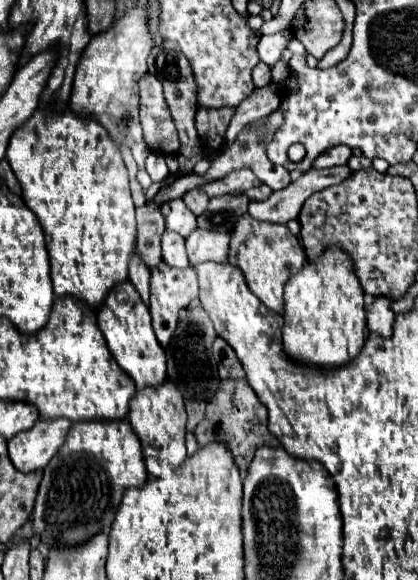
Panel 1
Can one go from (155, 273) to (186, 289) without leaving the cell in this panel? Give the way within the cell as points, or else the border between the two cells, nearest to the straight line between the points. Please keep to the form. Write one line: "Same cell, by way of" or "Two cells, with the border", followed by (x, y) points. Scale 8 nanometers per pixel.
Same cell, by way of (166, 298)

